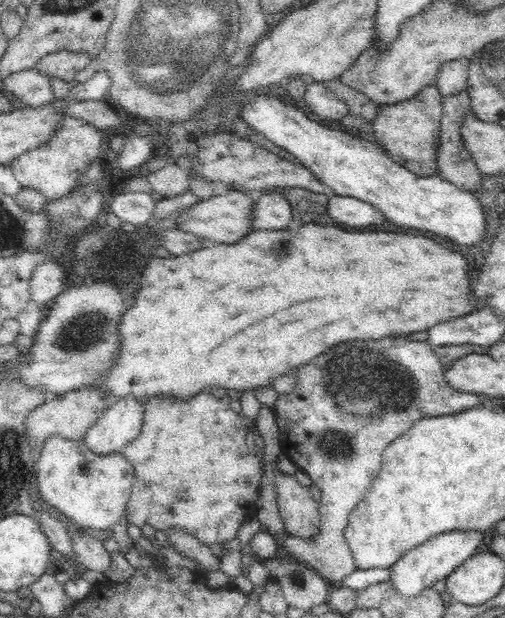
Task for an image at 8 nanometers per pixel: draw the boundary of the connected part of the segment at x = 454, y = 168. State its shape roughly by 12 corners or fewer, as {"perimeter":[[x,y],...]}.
{"perimeter":[[466,90],[442,99],[437,170],[465,191],[481,188],[481,172],[464,150]]}

